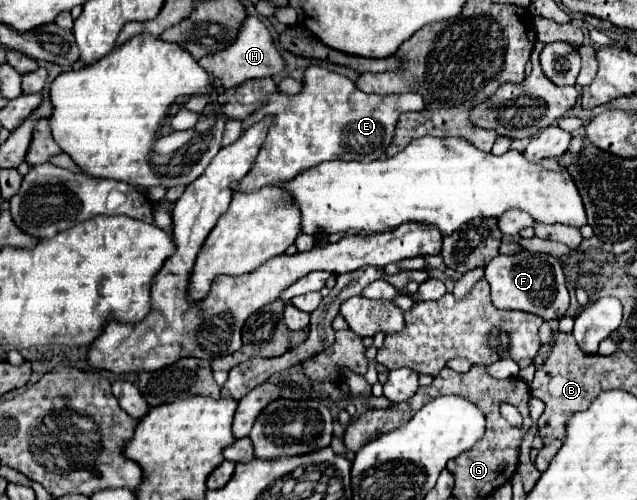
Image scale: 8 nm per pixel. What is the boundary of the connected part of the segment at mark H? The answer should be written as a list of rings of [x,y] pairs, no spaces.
[[[248,17],[244,21],[244,25],[240,27],[240,33],[236,37],[236,43],[232,43],[232,47],[216,53],[216,55],[204,55],[198,61],[208,73],[212,73],[214,77],[222,79],[222,85],[226,89],[236,87],[248,79],[260,79],[260,77],[272,77],[278,73],[284,73],[286,69],[286,61],[282,59],[280,51],[276,49],[272,35],[268,33],[268,27],[258,19],[258,17]]]

